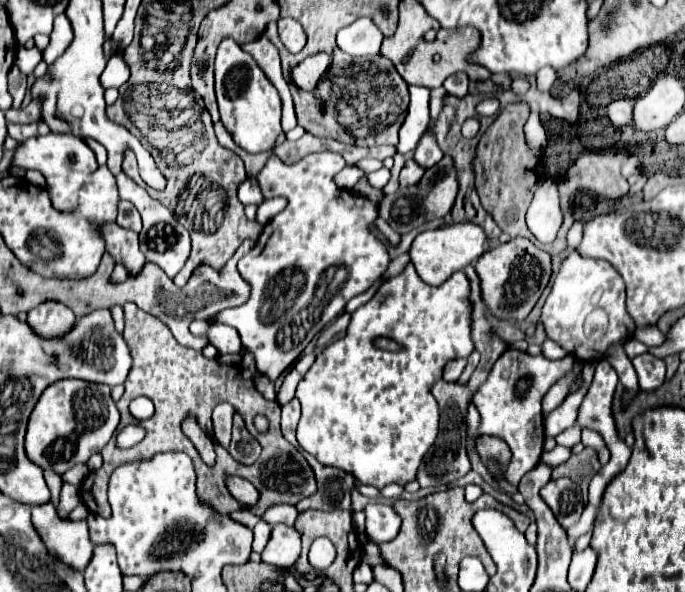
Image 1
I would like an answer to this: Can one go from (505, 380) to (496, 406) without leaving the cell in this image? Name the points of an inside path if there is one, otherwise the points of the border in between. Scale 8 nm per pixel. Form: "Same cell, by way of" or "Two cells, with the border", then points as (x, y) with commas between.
Same cell, by way of (502, 394)

